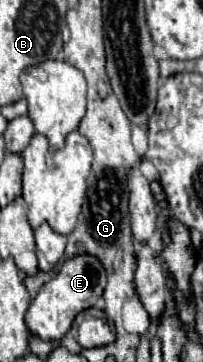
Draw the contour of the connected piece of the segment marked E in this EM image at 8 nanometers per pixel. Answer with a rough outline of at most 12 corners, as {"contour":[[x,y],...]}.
{"contour":[[77,255],[25,313],[43,341],[61,339],[107,283],[95,257]]}

